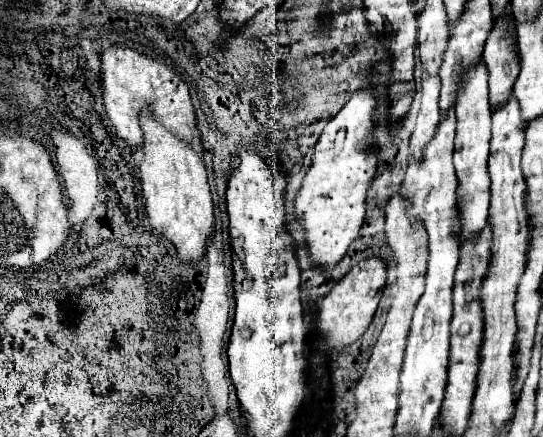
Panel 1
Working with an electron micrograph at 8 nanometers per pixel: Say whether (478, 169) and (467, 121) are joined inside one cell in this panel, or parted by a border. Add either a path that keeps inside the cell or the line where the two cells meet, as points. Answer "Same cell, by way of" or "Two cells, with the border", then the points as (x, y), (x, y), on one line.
Same cell, by way of (478, 161)

